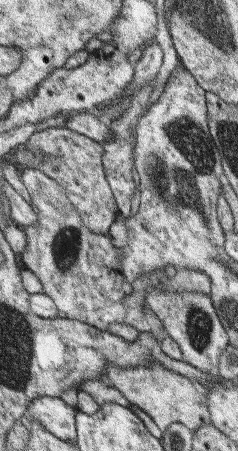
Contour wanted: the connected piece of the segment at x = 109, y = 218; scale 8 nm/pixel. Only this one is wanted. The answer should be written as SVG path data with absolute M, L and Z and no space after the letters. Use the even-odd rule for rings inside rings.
M52 127L36 133L28 140L24 148L29 148L37 154L39 152L49 154L49 158L51 158L49 164L40 164L39 168L63 185L71 202L81 212L84 224L93 232L108 235L121 210L106 173L104 143L97 142L94 138L80 134L68 127ZM69 166L73 166L73 170Z

